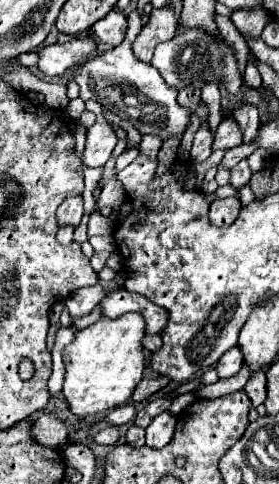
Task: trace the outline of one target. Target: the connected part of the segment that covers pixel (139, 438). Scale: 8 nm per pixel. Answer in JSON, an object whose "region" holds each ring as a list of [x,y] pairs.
{"region":[[[131,426],[125,434],[127,442],[133,446],[133,448],[141,448],[145,446],[145,430],[143,428],[137,428],[137,426]]]}

